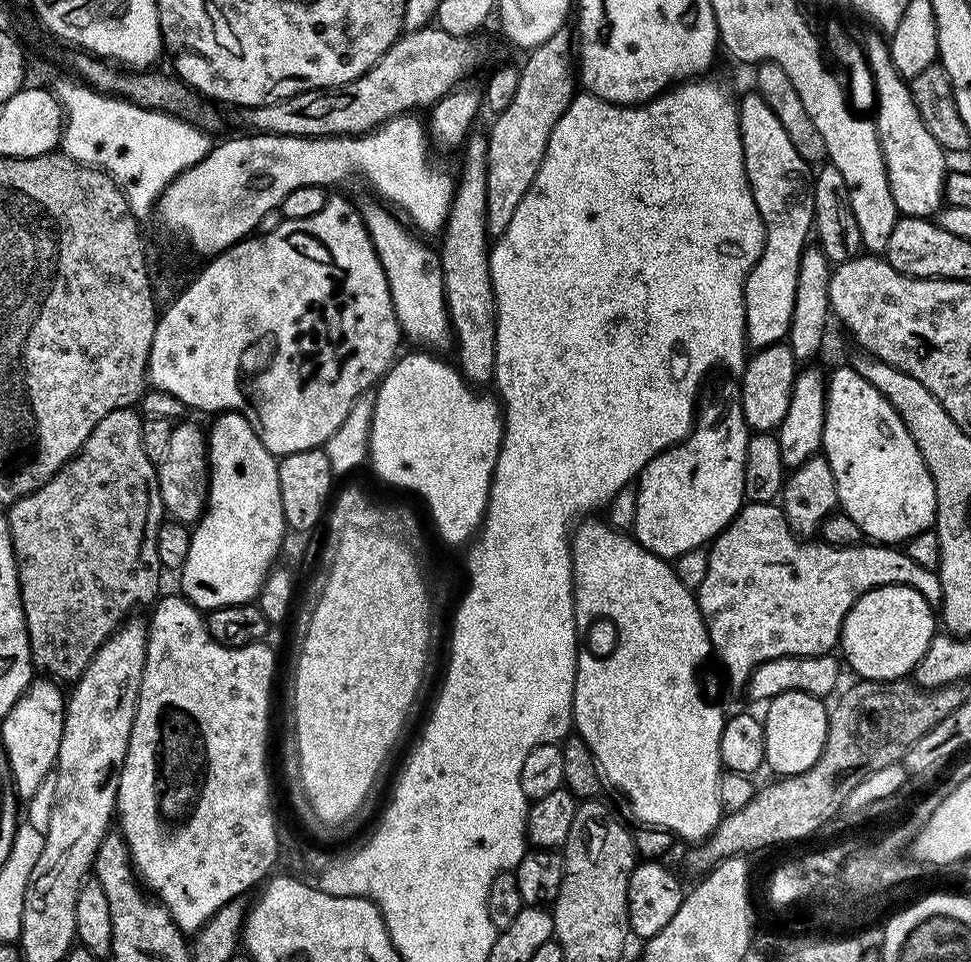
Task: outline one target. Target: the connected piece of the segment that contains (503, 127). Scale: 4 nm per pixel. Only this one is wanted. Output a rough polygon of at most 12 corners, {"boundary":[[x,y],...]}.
{"boundary":[[574,36],[527,53],[487,129],[489,237],[510,226],[578,92]]}

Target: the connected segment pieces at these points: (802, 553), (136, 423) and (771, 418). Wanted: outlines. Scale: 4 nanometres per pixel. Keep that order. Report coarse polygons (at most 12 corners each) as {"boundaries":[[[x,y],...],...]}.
{"boundaries":[[[745,503],[694,592],[740,689],[767,660],[831,653],[870,590],[944,603],[879,542],[801,543]],[[116,408],[6,512],[37,673],[161,591],[166,513]],[[787,343],[747,357],[738,395],[749,429],[775,433],[798,361]]]}

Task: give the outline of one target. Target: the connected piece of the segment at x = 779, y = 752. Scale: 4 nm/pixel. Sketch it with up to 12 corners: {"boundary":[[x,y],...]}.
{"boundary":[[823,699],[767,701],[764,759],[777,777],[818,762],[828,737]]}

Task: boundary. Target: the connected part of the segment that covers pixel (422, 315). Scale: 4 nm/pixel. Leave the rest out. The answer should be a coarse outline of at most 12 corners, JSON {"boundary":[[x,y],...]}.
{"boundary":[[391,207],[362,208],[403,339],[451,349],[437,249]]}

